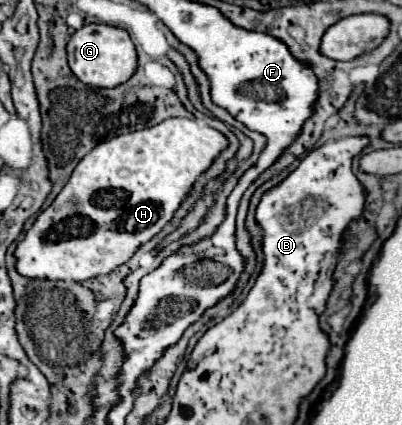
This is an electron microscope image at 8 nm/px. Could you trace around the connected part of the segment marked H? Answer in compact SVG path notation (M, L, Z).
M164 119L162 123L112 137L98 143L72 171L68 183L58 193L54 203L44 209L32 229L28 229L24 241L18 243L16 271L30 279L50 279L50 281L86 281L96 275L110 273L118 265L130 261L134 251L152 239L166 223L172 219L174 209L180 207L182 199L188 195L192 183L202 171L206 171L216 155L228 145L226 137L194 119Z

